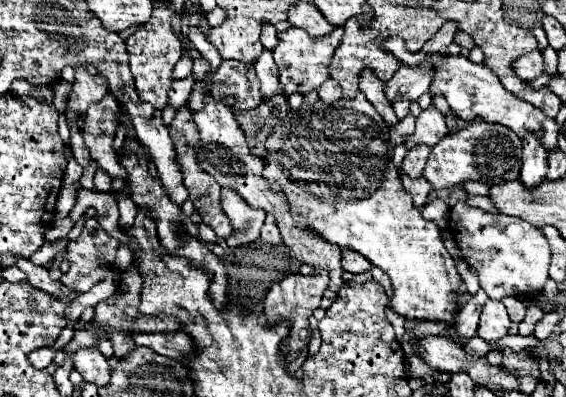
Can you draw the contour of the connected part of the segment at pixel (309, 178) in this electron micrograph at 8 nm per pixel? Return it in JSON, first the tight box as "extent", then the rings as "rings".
{"extent":[263,92,461,332],"rings":[[[361,92],[351,100],[339,98],[333,104],[321,100],[315,104],[303,102],[299,110],[289,110],[285,120],[269,134],[265,152],[263,178],[275,184],[277,192],[285,194],[297,228],[309,230],[341,248],[351,248],[363,254],[373,266],[381,268],[391,280],[391,308],[397,314],[409,320],[443,318],[447,322],[447,332],[453,330],[453,318],[457,316],[453,298],[461,284],[455,260],[449,256],[437,224],[425,220],[421,212],[411,206],[411,196],[403,190],[399,170],[391,162],[393,144],[389,142],[389,130]]]}

